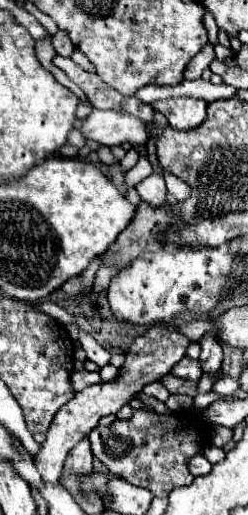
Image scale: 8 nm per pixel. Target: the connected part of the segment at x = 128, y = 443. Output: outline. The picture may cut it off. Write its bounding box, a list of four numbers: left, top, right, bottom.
[88,409,204,497]

